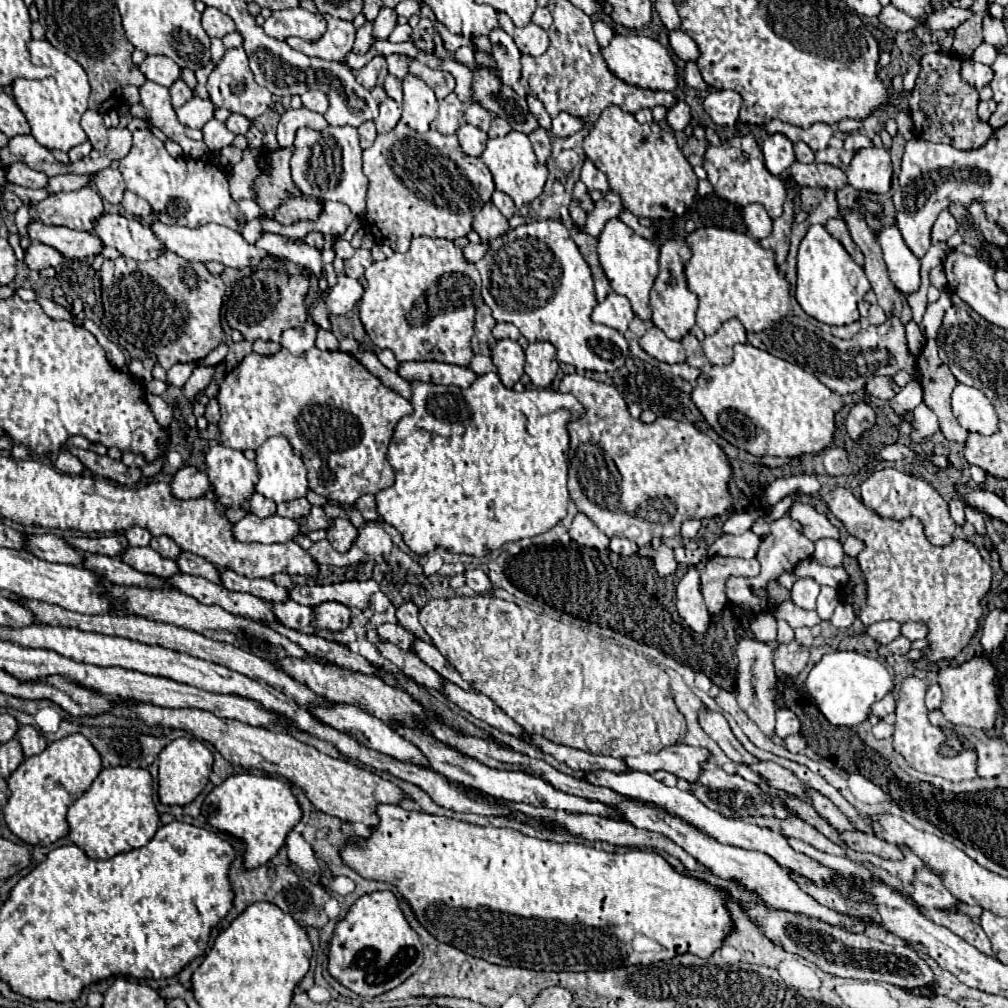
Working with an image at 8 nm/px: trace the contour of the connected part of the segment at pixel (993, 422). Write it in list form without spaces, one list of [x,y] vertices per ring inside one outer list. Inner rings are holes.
[[[958,383],[952,393],[952,411],[970,433],[992,435],[998,429],[998,413],[992,401],[976,387]]]

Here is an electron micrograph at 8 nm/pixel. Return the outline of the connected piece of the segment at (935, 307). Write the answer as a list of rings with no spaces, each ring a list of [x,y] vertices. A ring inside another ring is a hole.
[[[944,289],[942,295],[940,295],[940,299],[936,303],[928,305],[928,309],[924,313],[924,319],[920,323],[920,329],[922,329],[922,333],[924,333],[926,339],[936,339],[936,333],[938,333],[938,327],[942,323],[942,315],[944,315],[946,307],[950,307],[950,295]]]

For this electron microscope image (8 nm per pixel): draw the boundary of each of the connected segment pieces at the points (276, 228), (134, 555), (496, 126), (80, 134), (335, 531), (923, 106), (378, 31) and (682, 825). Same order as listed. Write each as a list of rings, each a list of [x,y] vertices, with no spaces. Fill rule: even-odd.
[[[326,201],[324,211],[318,217],[318,221],[302,221],[292,227],[282,227],[276,221],[264,219],[264,229],[274,231],[274,233],[284,233],[290,237],[304,237],[310,231],[322,231],[322,233],[332,233],[332,235],[340,237],[346,231],[346,227],[352,223],[352,219],[354,219],[354,215],[344,203]]]
[[[128,547],[128,549],[124,549],[124,553],[120,553],[120,559],[126,565],[132,565],[136,571],[150,573],[150,575],[156,575],[162,579],[178,573],[176,561],[160,557],[152,547]]]
[[[496,117],[496,119],[492,121],[492,127],[490,127],[488,135],[490,135],[490,137],[498,137],[498,135],[506,135],[506,133],[510,133],[510,131],[512,131],[512,127],[508,125],[508,121]]]
[[[30,41],[28,51],[32,55],[34,65],[46,65],[52,69],[52,75],[40,81],[14,81],[14,99],[22,113],[26,115],[32,137],[46,149],[60,149],[70,151],[72,147],[88,141],[84,129],[80,127],[80,117],[88,109],[88,95],[90,95],[90,83],[86,77],[86,71],[80,63],[76,63],[66,53],[58,51],[50,41]]]
[[[334,519],[334,523],[332,523],[332,545],[334,545],[334,549],[338,549],[340,553],[348,551],[352,547],[356,535],[358,535],[358,531],[348,519]]]
[[[926,53],[920,63],[922,71],[910,97],[910,115],[914,121],[916,137],[932,143],[938,143],[940,139],[942,143],[948,143],[962,151],[982,147],[994,129],[988,121],[980,121],[976,113],[978,91],[974,85],[962,79],[962,59],[952,53]]]
[[[382,7],[378,17],[374,19],[374,37],[376,39],[388,39],[392,29],[396,27],[396,11],[390,7]]]
[[[620,801],[616,803],[616,809],[620,809],[620,813],[624,813],[624,821],[634,825],[634,827],[640,827],[640,829],[648,829],[648,831],[656,831],[656,833],[662,833],[664,837],[672,839],[676,845],[680,845],[688,855],[692,855],[696,861],[700,861],[704,867],[708,867],[714,875],[722,877],[722,879],[734,879],[734,881],[740,881],[746,889],[750,891],[756,891],[762,895],[762,899],[766,903],[770,903],[774,909],[784,909],[784,911],[792,911],[792,913],[802,913],[802,915],[808,915],[808,917],[818,917],[830,925],[838,925],[842,929],[848,929],[848,931],[854,931],[854,933],[860,933],[868,923],[864,921],[858,921],[854,917],[848,917],[848,915],[840,915],[836,913],[834,909],[828,909],[824,905],[820,905],[816,899],[812,899],[810,895],[806,895],[790,877],[788,877],[788,871],[778,865],[776,861],[772,861],[772,857],[760,853],[760,851],[748,851],[748,849],[740,849],[740,847],[734,847],[734,845],[722,845],[718,843],[716,839],[708,837],[706,833],[698,831],[696,827],[692,827],[690,823],[686,823],[684,819],[668,813],[666,809],[660,809],[660,807],[654,807],[654,805],[648,805],[648,803],[640,803],[640,801]]]

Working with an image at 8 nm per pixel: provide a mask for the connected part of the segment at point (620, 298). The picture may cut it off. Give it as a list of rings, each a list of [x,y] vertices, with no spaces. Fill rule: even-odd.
[[[608,293],[608,297],[598,303],[592,311],[592,321],[594,323],[602,323],[608,327],[618,329],[620,333],[628,331],[628,323],[634,319],[634,311],[630,301],[624,295],[618,293]]]

